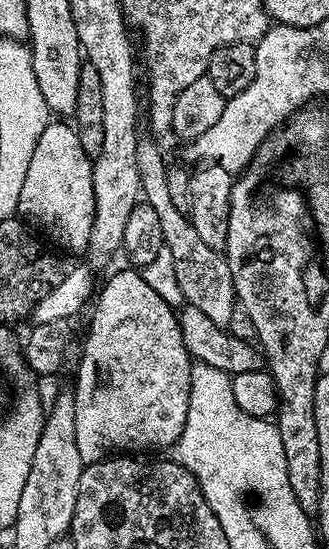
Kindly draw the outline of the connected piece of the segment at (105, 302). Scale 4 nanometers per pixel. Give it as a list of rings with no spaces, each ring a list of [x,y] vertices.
[[[137,270],[118,271],[106,284],[101,284],[96,298],[93,300],[94,316],[90,319],[90,328],[86,331],[86,344],[82,347],[82,360],[78,363],[78,376],[74,379],[72,394],[76,405],[76,449],[80,449],[83,464],[99,463],[101,459],[113,456],[115,453],[162,453],[173,448],[178,442],[180,433],[184,433],[188,401],[190,400],[190,369],[192,360],[184,345],[184,337],[178,328],[178,317],[175,308],[170,307],[156,289],[148,286],[148,281]]]

